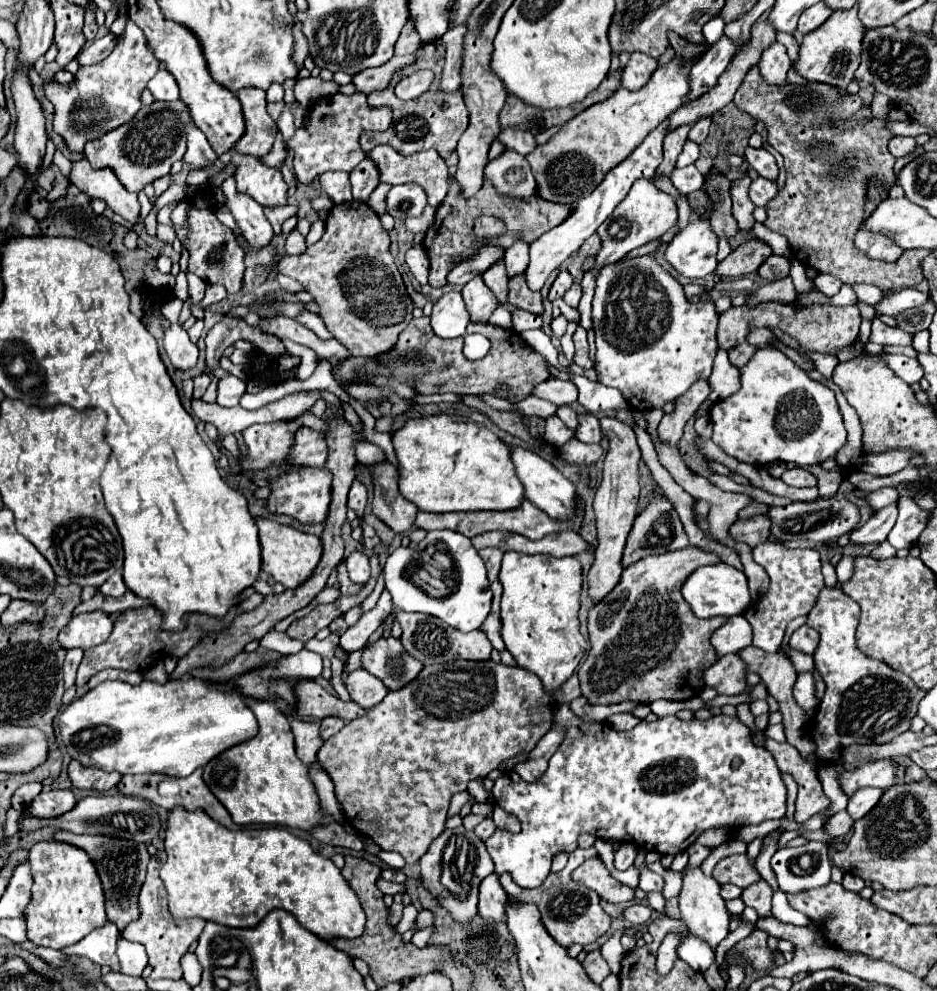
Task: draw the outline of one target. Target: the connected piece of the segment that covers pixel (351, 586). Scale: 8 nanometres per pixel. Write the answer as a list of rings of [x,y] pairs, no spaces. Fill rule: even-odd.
[[[341,563],[339,565],[339,589],[343,591],[343,595],[351,595],[351,593],[359,593],[361,591],[361,585],[357,585],[357,583],[351,583],[351,579],[347,577],[347,569],[345,569],[345,565]]]

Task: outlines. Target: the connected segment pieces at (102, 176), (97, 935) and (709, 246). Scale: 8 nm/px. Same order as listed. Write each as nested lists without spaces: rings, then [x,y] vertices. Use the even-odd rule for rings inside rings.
[[[87,159],[73,163],[71,183],[83,191],[89,199],[103,199],[107,207],[111,207],[125,221],[137,225],[139,217],[139,201],[135,193],[129,193],[117,179],[111,169],[93,169]]]
[[[105,923],[101,929],[95,929],[77,945],[67,947],[65,953],[71,957],[73,955],[85,955],[97,965],[109,965],[111,971],[119,971],[119,959],[115,955],[117,937],[119,937],[117,927],[113,923]]]
[[[691,219],[667,245],[665,261],[687,279],[701,279],[717,267],[717,237],[707,219]]]

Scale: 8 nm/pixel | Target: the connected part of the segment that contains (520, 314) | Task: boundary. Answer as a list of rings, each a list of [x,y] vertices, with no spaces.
[[[503,303],[503,307],[511,311],[511,315],[513,315],[513,329],[515,329],[515,331],[541,329],[543,321],[541,321],[541,317],[539,317],[539,315],[533,315],[533,313],[527,313],[527,311],[515,309],[515,307],[511,307],[509,303]]]

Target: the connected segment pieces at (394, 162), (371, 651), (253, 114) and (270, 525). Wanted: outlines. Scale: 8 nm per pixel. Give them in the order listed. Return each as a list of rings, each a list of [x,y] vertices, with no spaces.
[[[379,145],[371,153],[367,153],[367,157],[371,157],[377,163],[383,183],[391,183],[391,185],[417,183],[417,185],[421,185],[425,189],[429,205],[433,205],[433,207],[439,207],[441,201],[445,199],[445,195],[447,195],[447,175],[449,173],[447,173],[445,161],[435,153],[435,149],[429,149],[429,151],[423,151],[423,153],[415,153],[415,155],[405,157],[405,155],[397,153],[391,145]]]
[[[391,635],[367,645],[361,655],[361,663],[363,669],[379,677],[389,691],[403,689],[403,685],[409,685],[423,669],[423,663],[415,661],[415,657],[403,649],[401,639]]]
[[[241,89],[237,93],[237,99],[243,105],[247,131],[235,149],[237,153],[243,153],[243,155],[263,157],[271,151],[275,135],[277,135],[277,125],[265,109],[267,105],[265,91],[263,89]]]
[[[257,519],[257,527],[259,527],[259,541],[261,541],[261,569],[265,573],[271,573],[273,579],[281,585],[285,585],[285,589],[295,589],[299,587],[301,583],[305,583],[321,555],[323,555],[323,545],[321,545],[321,539],[317,539],[315,535],[307,535],[307,533],[301,533],[293,527],[285,527],[285,525],[279,525],[275,521],[269,521],[269,519]]]

